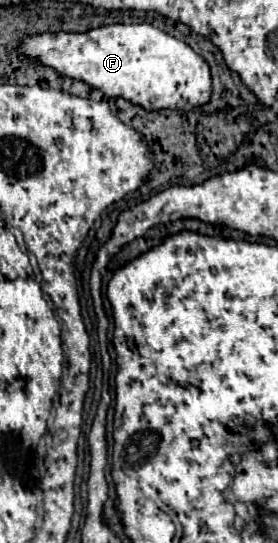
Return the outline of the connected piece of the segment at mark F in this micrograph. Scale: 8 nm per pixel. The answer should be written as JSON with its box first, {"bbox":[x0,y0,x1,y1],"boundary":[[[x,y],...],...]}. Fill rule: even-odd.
{"bbox":[19,24,211,110],"boundary":[[[113,24],[83,34],[39,34],[23,40],[19,50],[55,68],[63,76],[79,78],[107,96],[119,96],[147,110],[191,110],[211,100],[211,70],[189,44],[151,24]]]}

